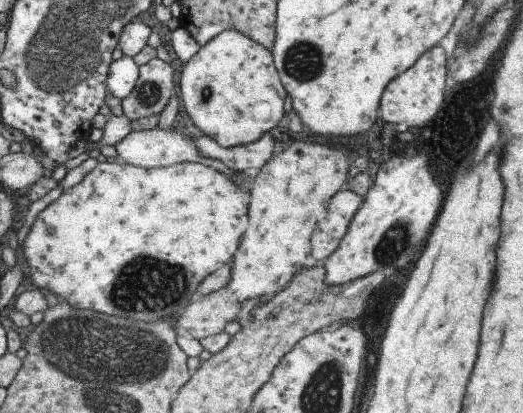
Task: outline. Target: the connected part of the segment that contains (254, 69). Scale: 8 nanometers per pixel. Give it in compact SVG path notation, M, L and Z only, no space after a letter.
M228 30L216 36L208 46L200 50L184 66L180 78L182 100L188 116L204 132L204 136L218 140L224 148L248 146L262 138L264 132L272 130L284 116L284 96L286 88L280 84L274 70L274 58L270 52L254 42L240 30Z

